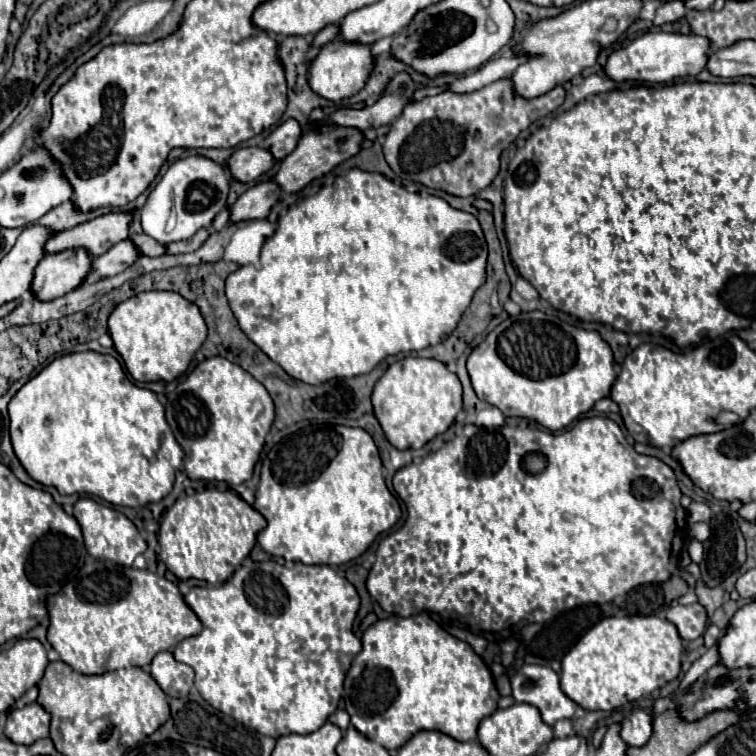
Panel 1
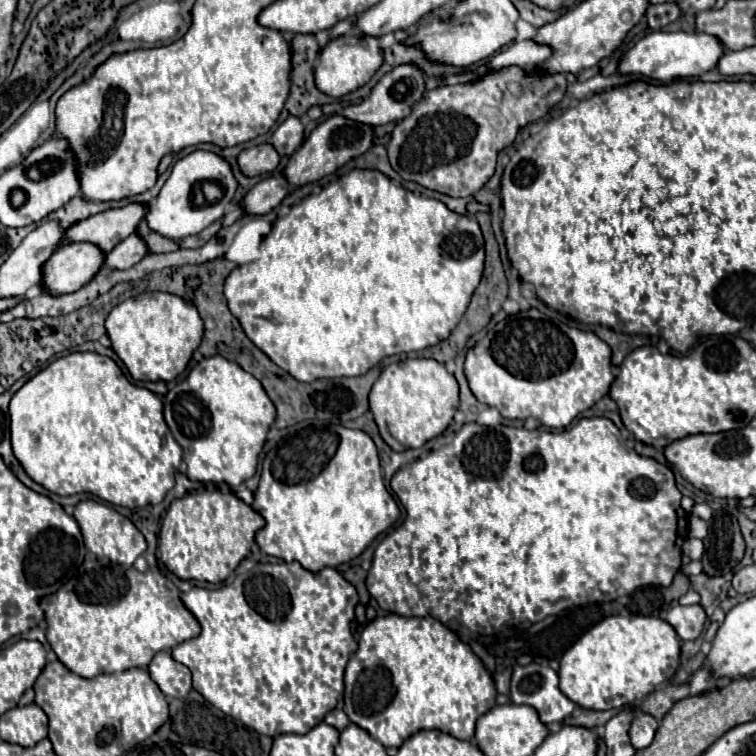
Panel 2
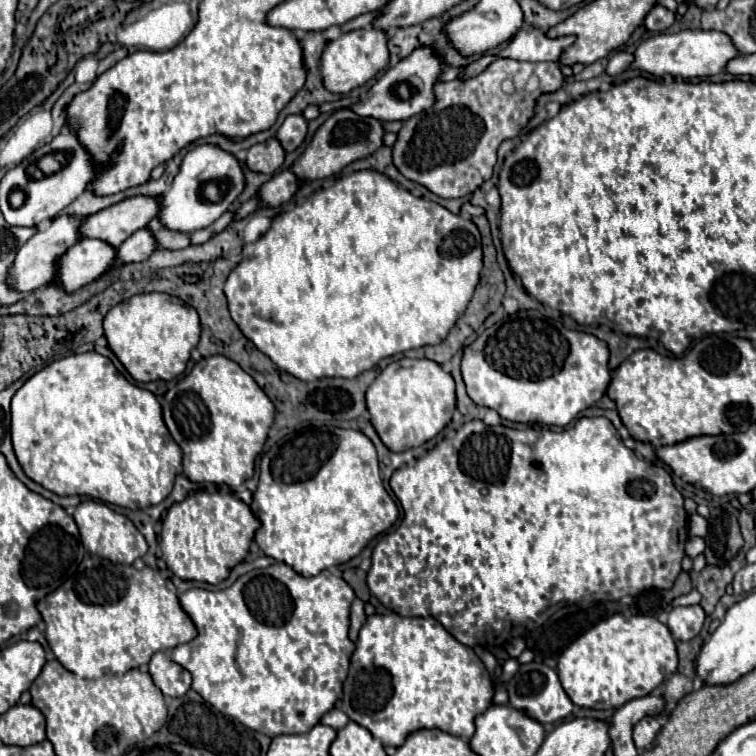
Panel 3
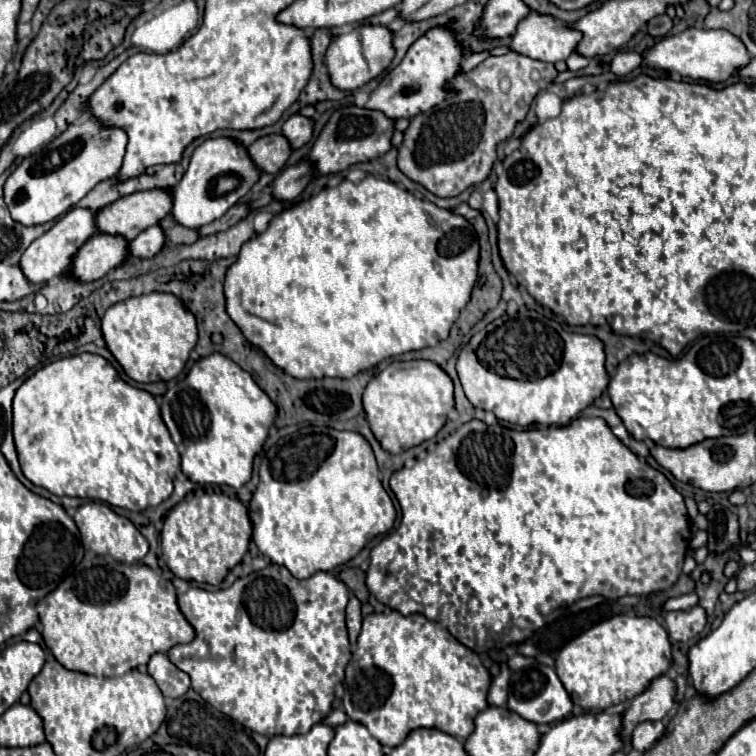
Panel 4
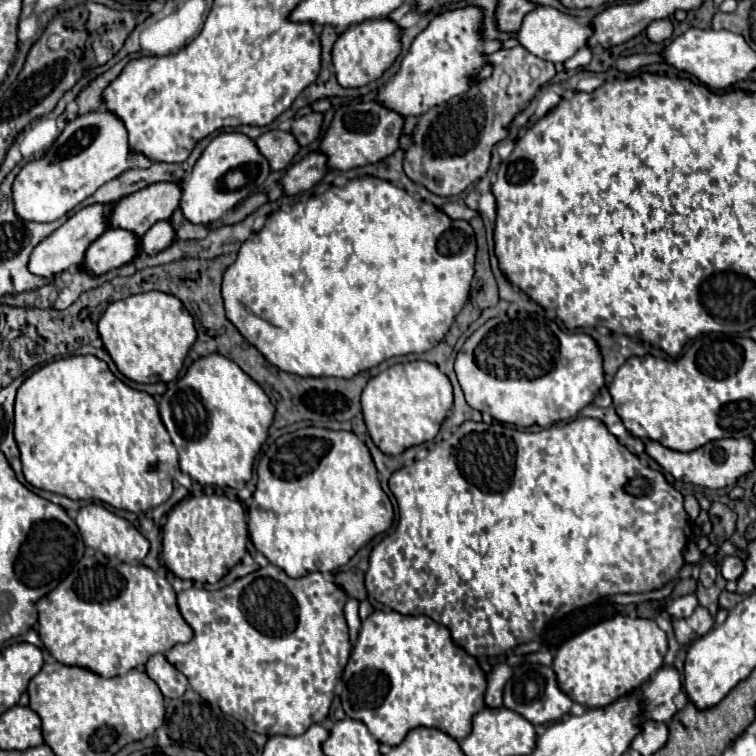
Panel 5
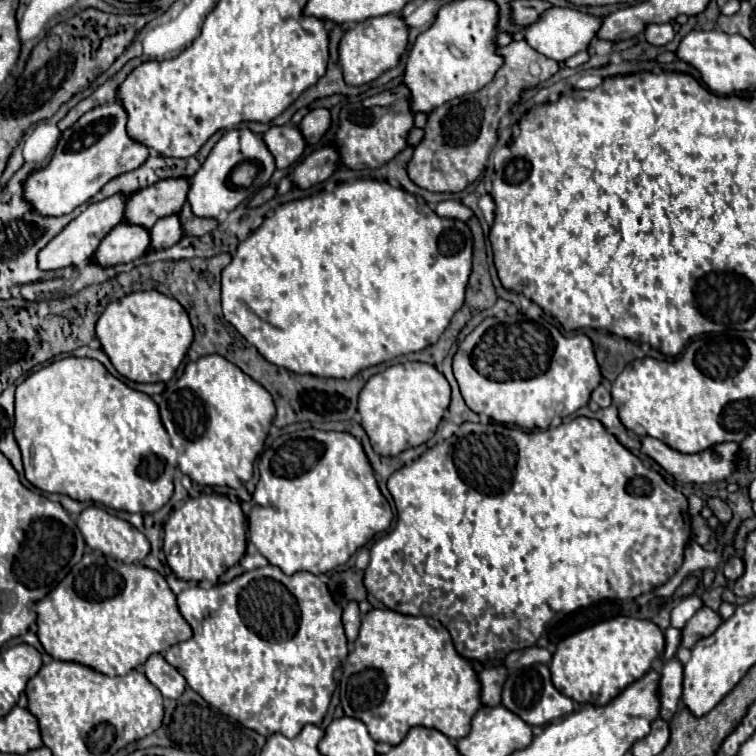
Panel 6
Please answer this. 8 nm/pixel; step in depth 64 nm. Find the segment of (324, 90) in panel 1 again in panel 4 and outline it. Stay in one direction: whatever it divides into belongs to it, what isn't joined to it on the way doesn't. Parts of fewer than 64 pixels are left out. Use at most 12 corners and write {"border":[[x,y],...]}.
{"border":[[356,26],[332,40],[334,88],[356,90],[392,62],[392,32]]}

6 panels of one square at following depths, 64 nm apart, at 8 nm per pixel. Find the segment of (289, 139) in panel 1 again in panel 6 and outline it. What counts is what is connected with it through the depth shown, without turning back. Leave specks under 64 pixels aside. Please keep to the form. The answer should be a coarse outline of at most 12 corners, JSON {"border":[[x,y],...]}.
{"border":[[326,108],[310,110],[298,124],[306,144],[322,140],[330,128]]}

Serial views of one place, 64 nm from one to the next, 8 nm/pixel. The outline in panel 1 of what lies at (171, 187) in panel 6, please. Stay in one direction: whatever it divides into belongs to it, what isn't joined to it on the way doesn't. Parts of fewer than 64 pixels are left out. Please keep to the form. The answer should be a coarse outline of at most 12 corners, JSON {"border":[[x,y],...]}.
{"border":[[110,212],[44,244],[46,254],[84,248],[96,258],[128,238],[130,212]]}

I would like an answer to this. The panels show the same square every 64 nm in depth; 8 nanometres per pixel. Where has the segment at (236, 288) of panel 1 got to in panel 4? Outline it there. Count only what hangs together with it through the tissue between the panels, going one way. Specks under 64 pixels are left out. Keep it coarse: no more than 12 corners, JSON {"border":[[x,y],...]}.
{"border":[[368,174],[274,216],[226,272],[300,380],[446,340],[464,216]]}

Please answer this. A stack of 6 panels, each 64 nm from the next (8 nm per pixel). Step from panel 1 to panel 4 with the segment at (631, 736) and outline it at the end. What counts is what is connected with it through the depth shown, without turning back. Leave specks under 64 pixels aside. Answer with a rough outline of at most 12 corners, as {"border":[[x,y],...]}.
{"border":[[660,720],[640,722],[632,734],[632,746],[646,752],[664,734]]}

